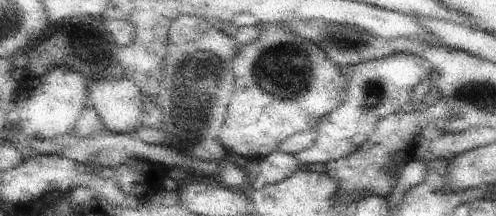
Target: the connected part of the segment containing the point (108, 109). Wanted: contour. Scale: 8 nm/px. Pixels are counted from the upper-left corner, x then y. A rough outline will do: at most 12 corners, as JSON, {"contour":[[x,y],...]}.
{"contour":[[128,79],[90,91],[108,131],[134,134],[144,96]]}

